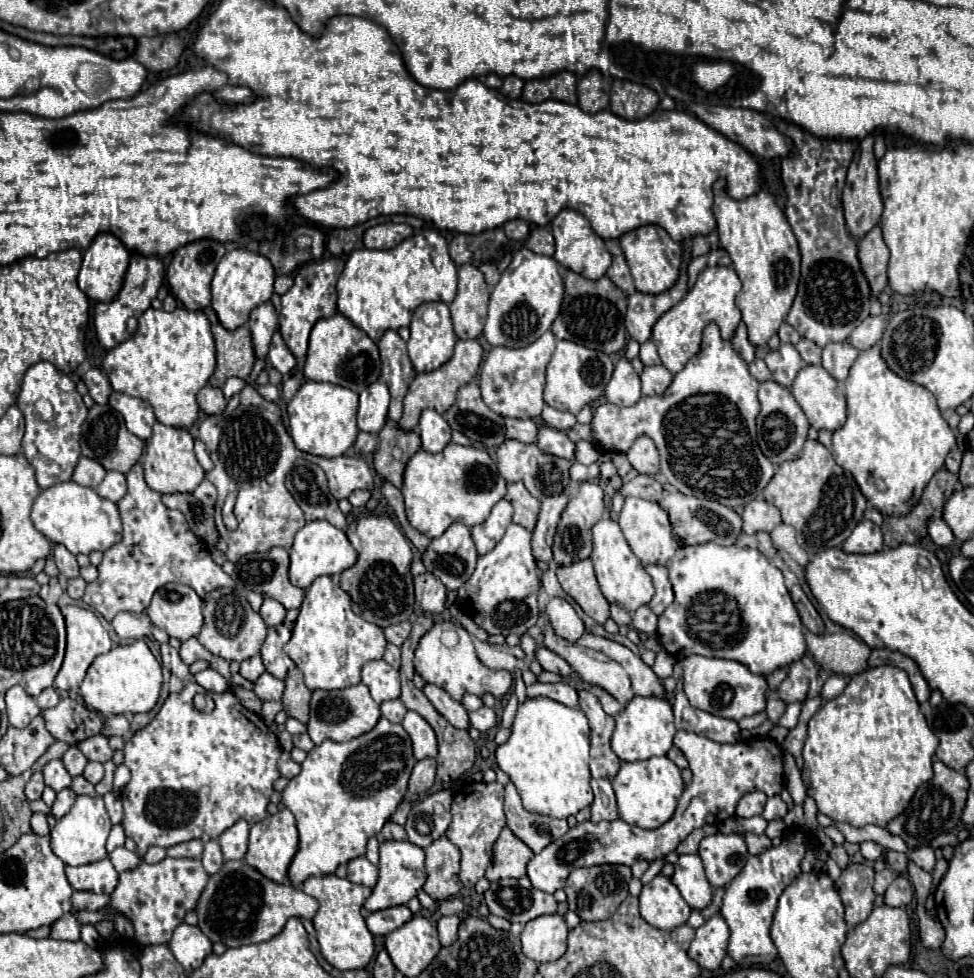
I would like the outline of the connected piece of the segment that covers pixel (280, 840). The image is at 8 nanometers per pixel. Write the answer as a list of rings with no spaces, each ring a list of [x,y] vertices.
[[[285,808],[273,816],[271,814],[265,816],[261,822],[251,826],[249,850],[247,850],[245,862],[249,862],[249,866],[253,866],[261,874],[265,874],[269,880],[283,884],[283,882],[287,882],[287,868],[289,868],[291,858],[297,852],[297,844],[299,844],[299,836],[297,836],[297,828],[295,828],[295,818],[293,818],[291,810]]]

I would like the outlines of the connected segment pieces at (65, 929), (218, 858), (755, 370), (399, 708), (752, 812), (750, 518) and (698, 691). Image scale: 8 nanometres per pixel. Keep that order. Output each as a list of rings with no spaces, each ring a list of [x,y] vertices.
[[[69,912],[69,914],[65,914],[63,918],[59,918],[57,922],[51,924],[49,938],[55,938],[55,940],[79,940],[79,934],[81,934],[81,924],[75,918],[75,914]]]
[[[209,840],[205,844],[205,852],[203,852],[203,868],[207,870],[207,874],[217,874],[217,870],[221,870],[221,866],[225,864],[225,858],[221,854],[221,846],[217,840]]]
[[[755,358],[755,360],[749,364],[749,372],[751,372],[751,376],[753,376],[757,382],[767,382],[767,380],[771,380],[771,372],[769,372],[767,364],[765,364],[761,358]]]
[[[397,698],[397,700],[389,700],[389,702],[383,702],[381,704],[381,712],[387,720],[391,720],[393,724],[401,724],[405,714],[407,714],[407,708],[403,706],[403,702]]]
[[[749,792],[739,800],[735,814],[741,816],[741,818],[759,816],[763,812],[763,808],[765,808],[765,802],[767,802],[767,796],[763,792]]]
[[[753,500],[743,510],[743,532],[757,534],[757,532],[771,532],[775,526],[781,524],[779,510],[765,502],[765,500]]]
[[[689,656],[681,660],[681,664],[683,664],[683,686],[691,706],[735,722],[765,710],[767,680],[765,676],[757,676],[749,672],[747,666],[735,660],[705,658],[705,656]]]

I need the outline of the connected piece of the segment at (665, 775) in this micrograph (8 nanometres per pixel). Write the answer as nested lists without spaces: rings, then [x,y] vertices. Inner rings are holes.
[[[655,756],[643,762],[623,762],[621,770],[613,780],[613,788],[619,804],[619,818],[639,828],[647,828],[647,830],[657,828],[673,816],[683,786],[685,784],[681,778],[681,770],[667,756]]]

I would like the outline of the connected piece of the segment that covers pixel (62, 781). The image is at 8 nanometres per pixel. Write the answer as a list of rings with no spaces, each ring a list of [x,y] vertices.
[[[51,760],[45,768],[43,768],[43,776],[45,776],[45,784],[51,786],[55,792],[61,792],[65,788],[71,786],[71,776],[65,770],[61,760]]]

